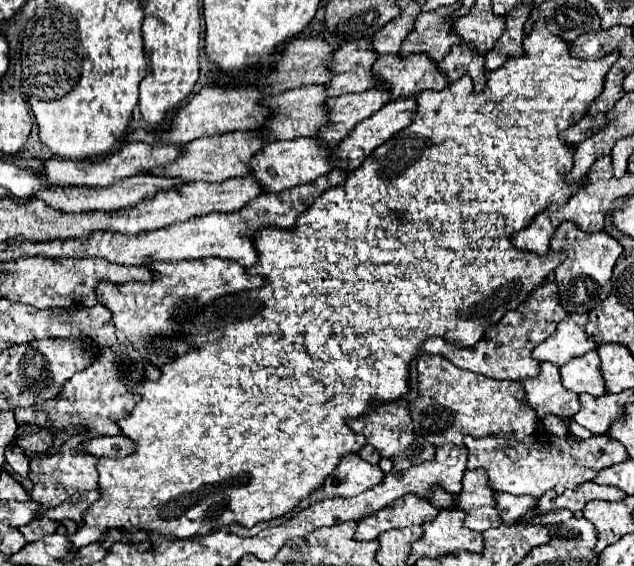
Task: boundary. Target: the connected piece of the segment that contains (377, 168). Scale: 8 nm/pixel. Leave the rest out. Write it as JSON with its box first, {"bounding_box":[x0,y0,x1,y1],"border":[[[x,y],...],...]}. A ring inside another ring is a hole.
{"bounding_box":[70,19,618,549],"border":[[[544,19],[536,22],[525,37],[523,47],[525,55],[508,59],[496,71],[496,79],[492,79],[491,73],[487,88],[481,93],[474,93],[472,79],[468,75],[450,83],[442,91],[422,91],[418,95],[418,113],[414,121],[380,145],[374,155],[370,155],[356,171],[352,171],[342,185],[324,191],[298,219],[296,229],[284,231],[268,227],[256,233],[254,241],[258,249],[258,263],[252,265],[248,273],[266,277],[266,285],[254,291],[226,295],[206,307],[194,321],[188,321],[180,327],[180,337],[188,339],[192,345],[196,343],[196,349],[176,355],[172,363],[160,367],[158,381],[146,379],[136,389],[136,393],[142,395],[142,401],[134,407],[132,415],[128,419],[120,419],[118,425],[126,437],[132,437],[138,443],[138,449],[124,459],[98,461],[98,485],[102,489],[102,497],[86,509],[84,525],[80,525],[76,535],[70,535],[70,541],[76,549],[94,541],[104,541],[104,531],[110,527],[120,527],[126,531],[146,529],[148,533],[166,533],[178,539],[188,539],[208,535],[214,531],[214,527],[226,527],[230,523],[252,527],[254,523],[282,517],[300,501],[318,491],[344,455],[358,453],[366,445],[366,439],[356,437],[356,433],[348,427],[348,419],[358,419],[360,415],[374,411],[374,407],[392,403],[412,391],[410,365],[418,357],[420,347],[428,337],[438,335],[464,347],[476,345],[490,325],[500,321],[504,313],[522,305],[524,299],[528,299],[528,295],[554,273],[554,269],[564,259],[564,251],[550,249],[544,257],[536,257],[530,251],[514,247],[512,235],[528,227],[528,223],[552,201],[566,201],[574,195],[578,183],[570,185],[566,181],[566,175],[572,169],[574,145],[566,143],[560,137],[560,131],[568,129],[588,113],[590,103],[604,89],[604,75],[616,63],[618,51],[612,51],[600,59],[574,57],[570,43],[550,33]]]}

